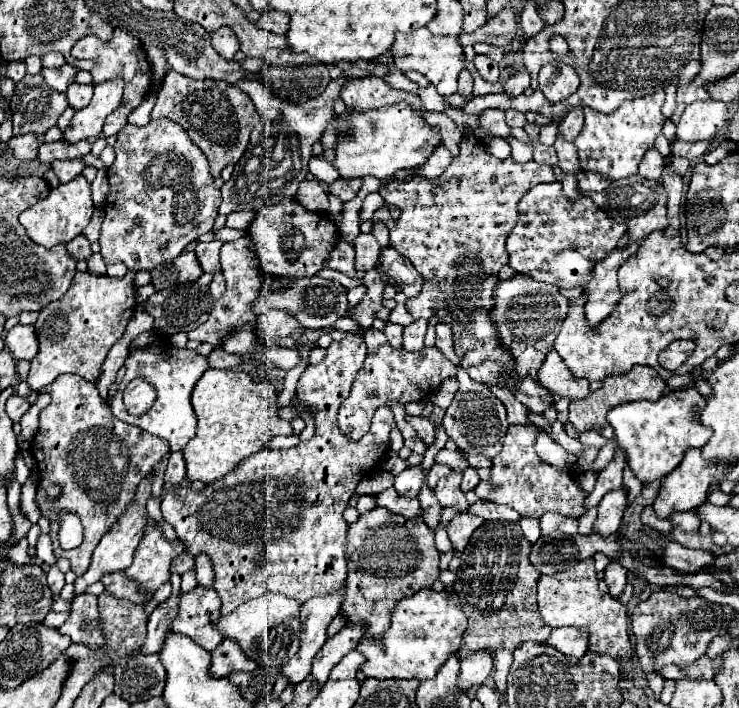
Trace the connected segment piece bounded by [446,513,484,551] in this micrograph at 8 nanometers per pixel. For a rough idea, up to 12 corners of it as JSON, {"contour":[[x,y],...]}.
{"contour":[[458,513],[448,525],[456,551],[464,551],[484,519]]}

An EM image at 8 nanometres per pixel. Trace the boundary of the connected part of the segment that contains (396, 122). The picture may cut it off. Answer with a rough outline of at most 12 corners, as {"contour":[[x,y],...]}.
{"contour":[[410,105],[348,113],[340,179],[428,161],[440,135]]}

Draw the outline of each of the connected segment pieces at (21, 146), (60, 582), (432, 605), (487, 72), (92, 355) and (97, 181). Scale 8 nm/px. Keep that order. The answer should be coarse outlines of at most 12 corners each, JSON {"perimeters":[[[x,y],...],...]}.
{"perimeters":[[[28,135],[12,137],[8,153],[16,159],[36,159],[42,137]],[[50,565],[46,579],[52,593],[64,587],[64,573]],[[420,589],[356,651],[376,679],[432,679],[460,649],[456,593]],[[478,55],[474,65],[486,81],[498,81],[498,65]],[[76,271],[34,323],[38,391],[96,381],[136,309],[136,273]],[[98,170],[91,183],[96,207],[103,207],[109,194],[108,174]]]}

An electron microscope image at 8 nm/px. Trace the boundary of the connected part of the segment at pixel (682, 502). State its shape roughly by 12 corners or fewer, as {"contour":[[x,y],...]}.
{"contour":[[688,449],[660,481],[656,517],[692,511],[706,501],[716,461]]}

